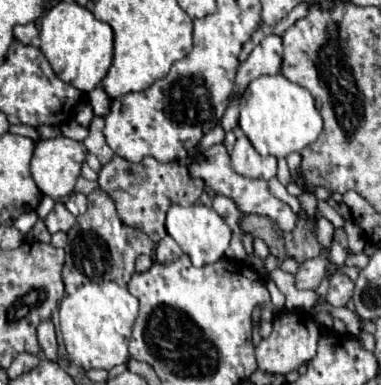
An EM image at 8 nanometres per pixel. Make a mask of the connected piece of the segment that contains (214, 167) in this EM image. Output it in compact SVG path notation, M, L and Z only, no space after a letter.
M216 144L216 146L208 148L208 150L202 150L202 154L206 156L206 162L190 166L190 174L194 178L202 178L206 182L206 186L212 188L216 194L232 198L244 214L264 214L264 216L270 216L278 224L278 228L282 228L286 232L290 232L294 228L298 216L290 210L290 206L280 202L278 198L274 198L268 192L268 182L266 180L250 180L250 178L244 178L244 176L236 174L230 168L230 164L228 164L228 152L226 152L226 148L222 144Z

